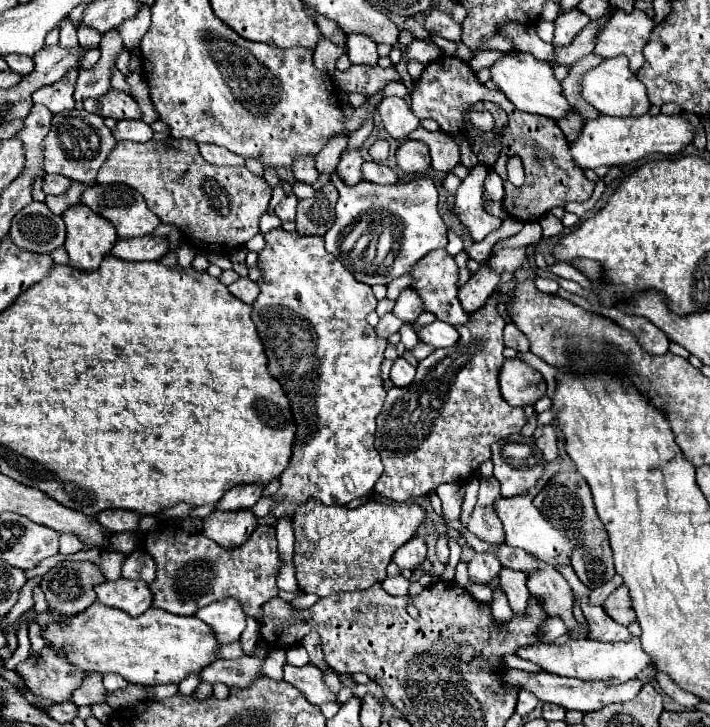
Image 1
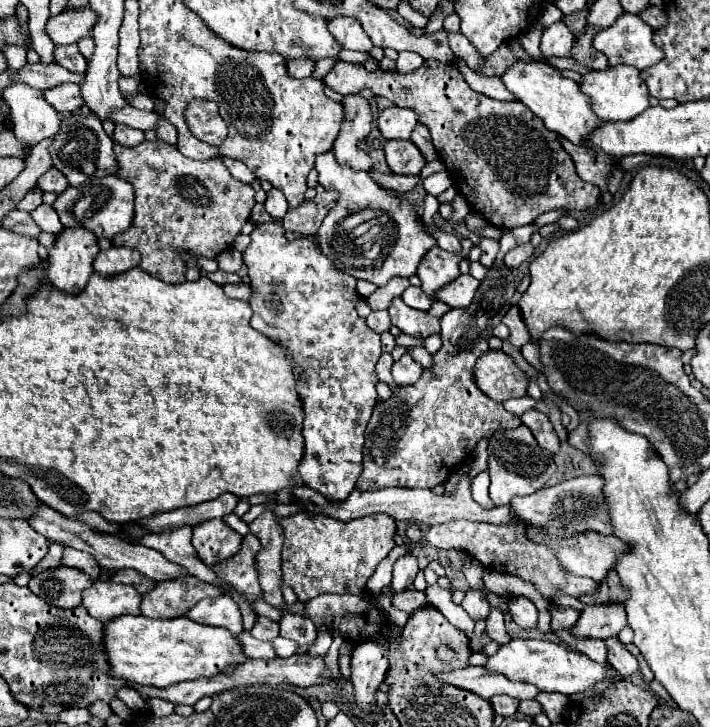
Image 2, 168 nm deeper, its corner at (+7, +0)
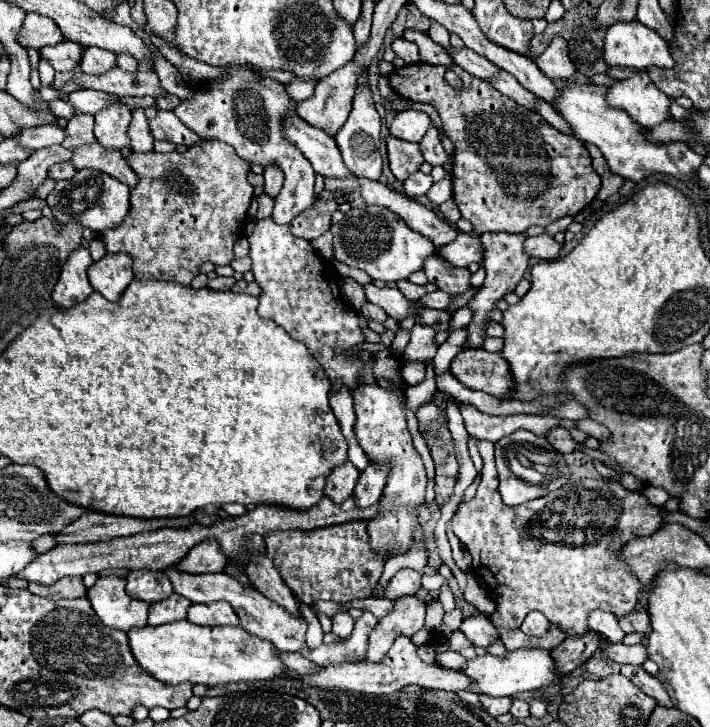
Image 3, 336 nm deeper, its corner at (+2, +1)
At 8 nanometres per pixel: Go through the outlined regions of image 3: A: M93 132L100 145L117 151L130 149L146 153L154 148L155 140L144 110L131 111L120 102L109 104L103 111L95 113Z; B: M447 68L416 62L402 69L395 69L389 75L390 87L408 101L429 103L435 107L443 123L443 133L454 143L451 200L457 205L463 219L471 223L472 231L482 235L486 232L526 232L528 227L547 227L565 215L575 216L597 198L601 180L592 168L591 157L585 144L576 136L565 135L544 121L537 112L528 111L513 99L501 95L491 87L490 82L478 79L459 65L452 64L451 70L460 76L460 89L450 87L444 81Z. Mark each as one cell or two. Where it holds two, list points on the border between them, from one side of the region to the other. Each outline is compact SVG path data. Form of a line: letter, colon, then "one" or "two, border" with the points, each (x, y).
A: two, border (131, 111), (131, 119), (127, 127), (127, 137), (131, 149)
B: one

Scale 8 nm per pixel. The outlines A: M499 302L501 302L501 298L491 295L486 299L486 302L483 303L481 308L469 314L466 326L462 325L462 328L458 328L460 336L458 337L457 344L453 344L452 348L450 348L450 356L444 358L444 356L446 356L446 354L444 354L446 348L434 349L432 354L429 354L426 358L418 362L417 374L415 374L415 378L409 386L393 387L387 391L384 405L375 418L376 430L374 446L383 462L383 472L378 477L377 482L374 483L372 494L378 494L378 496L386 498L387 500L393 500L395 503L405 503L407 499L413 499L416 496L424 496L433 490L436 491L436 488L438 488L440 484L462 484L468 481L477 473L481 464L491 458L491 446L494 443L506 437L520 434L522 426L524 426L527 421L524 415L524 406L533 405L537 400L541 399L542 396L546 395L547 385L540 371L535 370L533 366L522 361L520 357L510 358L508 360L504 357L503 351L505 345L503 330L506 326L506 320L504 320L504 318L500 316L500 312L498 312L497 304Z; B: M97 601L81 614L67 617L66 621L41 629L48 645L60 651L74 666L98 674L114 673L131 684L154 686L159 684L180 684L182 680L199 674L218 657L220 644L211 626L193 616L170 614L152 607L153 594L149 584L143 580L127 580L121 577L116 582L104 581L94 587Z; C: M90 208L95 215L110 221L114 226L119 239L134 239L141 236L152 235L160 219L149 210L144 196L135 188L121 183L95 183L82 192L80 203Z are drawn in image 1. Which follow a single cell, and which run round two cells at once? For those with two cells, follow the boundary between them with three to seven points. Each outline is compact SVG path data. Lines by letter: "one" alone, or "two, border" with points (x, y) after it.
A: two, border (505, 358), (497, 373), (499, 392), (509, 403), (523, 408)
B: two, border (96, 601), (106, 606), (117, 607), (134, 616), (141, 614), (148, 607), (151, 607)
C: one

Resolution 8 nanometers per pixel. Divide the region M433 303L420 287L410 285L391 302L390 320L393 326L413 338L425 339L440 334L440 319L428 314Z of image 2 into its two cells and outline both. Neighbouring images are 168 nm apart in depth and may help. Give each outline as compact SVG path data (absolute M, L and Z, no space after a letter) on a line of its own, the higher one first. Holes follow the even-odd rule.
M412 285L405 289L400 298L404 300L407 306L415 308L415 310L429 311L429 308L434 303L420 287L417 288L417 286Z
M400 297L393 299L388 311L393 326L413 338L425 339L440 334L440 319L429 315L428 311L407 306Z

